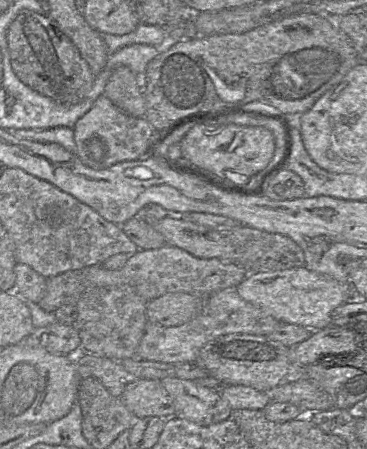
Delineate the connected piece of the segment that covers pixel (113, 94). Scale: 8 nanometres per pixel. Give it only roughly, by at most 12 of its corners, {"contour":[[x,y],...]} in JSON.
{"contour":[[124,65],[111,73],[103,95],[117,108],[145,116],[137,76]]}

